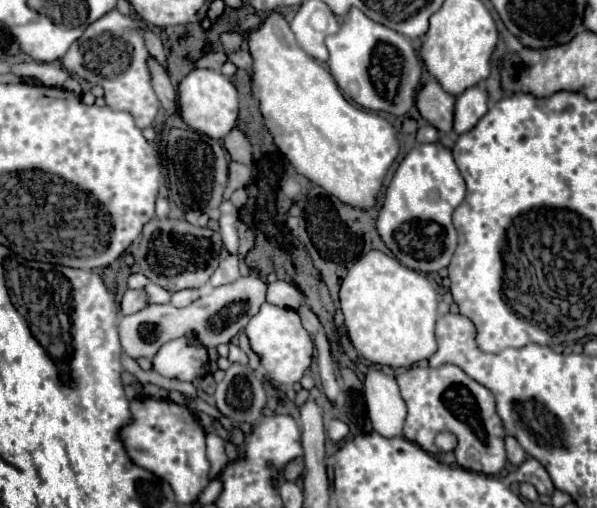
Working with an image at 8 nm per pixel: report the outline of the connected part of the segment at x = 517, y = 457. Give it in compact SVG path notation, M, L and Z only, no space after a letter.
M506 436L506 438L504 438L504 444L506 444L506 456L508 456L508 460L510 460L514 466L520 466L520 464L524 462L524 458L526 458L524 448L516 442L514 436Z

